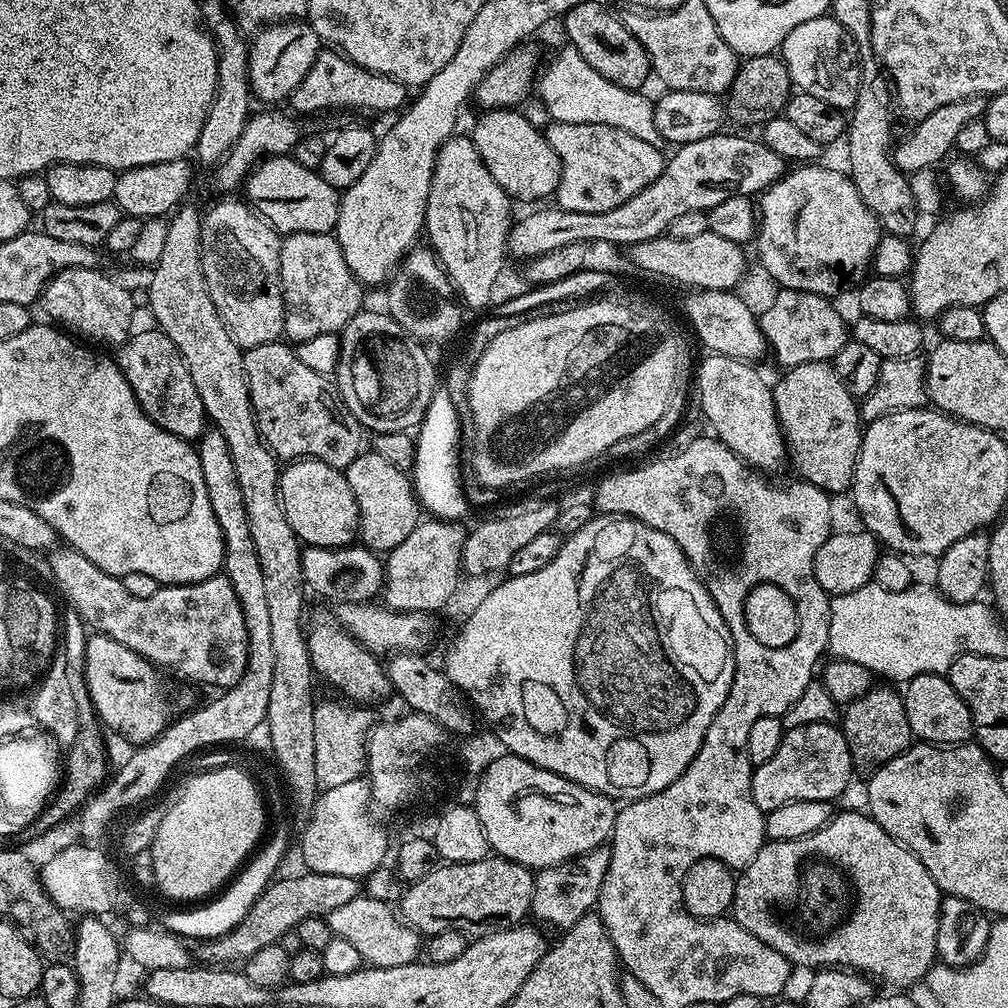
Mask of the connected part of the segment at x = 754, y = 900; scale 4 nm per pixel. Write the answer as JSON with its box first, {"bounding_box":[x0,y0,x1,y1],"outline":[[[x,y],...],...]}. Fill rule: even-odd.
{"bounding_box":[730,811,942,990],"outline":[[[837,811],[825,828],[809,836],[804,836],[801,840],[768,840],[759,845],[753,851],[756,853],[753,854],[752,861],[745,866],[744,873],[736,876],[736,889],[730,916],[746,930],[750,930],[750,934],[754,934],[754,938],[758,938],[762,942],[766,942],[766,946],[778,950],[778,954],[786,957],[793,966],[800,967],[801,964],[804,968],[812,968],[811,970],[820,970],[825,966],[839,966],[844,970],[855,970],[873,981],[881,980],[882,983],[892,987],[889,989],[908,990],[911,984],[916,984],[919,980],[921,983],[927,977],[928,969],[937,959],[936,939],[938,938],[942,893],[940,887],[934,882],[934,878],[930,878],[926,866],[922,866],[922,862],[918,862],[918,858],[913,852],[903,848],[894,838],[890,838],[890,834],[886,834],[886,830],[882,830],[882,826],[878,826],[878,822],[874,822],[871,816],[863,811],[860,812]]]}

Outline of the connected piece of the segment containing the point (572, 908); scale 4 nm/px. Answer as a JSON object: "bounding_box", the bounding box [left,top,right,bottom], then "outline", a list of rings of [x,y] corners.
{"bounding_box":[531,846,611,930],"outline":[[[601,846],[566,862],[558,862],[558,866],[539,869],[535,873],[531,915],[537,916],[541,925],[549,924],[559,930],[567,930],[578,918],[589,915],[597,907],[611,853],[611,847]]]}

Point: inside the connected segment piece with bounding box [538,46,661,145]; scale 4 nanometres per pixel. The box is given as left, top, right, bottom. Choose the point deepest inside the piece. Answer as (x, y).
(573, 92)

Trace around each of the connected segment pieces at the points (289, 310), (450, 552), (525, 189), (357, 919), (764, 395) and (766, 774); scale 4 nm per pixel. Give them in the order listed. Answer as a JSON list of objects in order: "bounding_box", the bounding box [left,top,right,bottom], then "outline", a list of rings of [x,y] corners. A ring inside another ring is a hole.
[{"bounding_box":[280,232,365,342],"outline":[[[293,232],[283,237],[280,285],[284,291],[284,330],[292,342],[309,340],[318,334],[339,333],[364,304],[365,289],[354,278],[350,266],[346,266],[335,235],[326,232]]]},{"bounding_box":[382,518,466,613],"outline":[[[424,518],[406,534],[406,542],[387,553],[382,600],[396,611],[439,613],[439,608],[456,592],[462,577],[466,528],[455,520]]]},{"bounding_box":[470,108,560,202],"outline":[[[494,108],[484,110],[479,113],[481,116],[477,118],[476,125],[470,129],[470,135],[474,146],[478,150],[478,154],[482,158],[482,162],[486,162],[486,170],[490,170],[490,174],[494,178],[494,182],[498,182],[498,186],[502,186],[502,190],[506,190],[506,194],[512,197],[513,201],[520,200],[540,200],[536,202],[544,202],[544,200],[553,195],[560,181],[560,159],[558,154],[554,154],[554,150],[550,146],[547,135],[543,131],[540,132],[520,113],[520,110],[511,108]]]},{"bounding_box":[327,894,422,967],"outline":[[[367,894],[350,898],[343,906],[330,910],[327,922],[333,936],[346,938],[358,950],[361,961],[371,967],[406,966],[419,961],[422,956],[422,936],[398,915],[391,904]]]},{"bounding_box":[694,354,786,474],"outline":[[[715,354],[705,355],[701,362],[700,369],[694,376],[694,392],[700,395],[700,408],[708,419],[708,424],[716,439],[722,441],[738,458],[742,458],[745,464],[765,473],[772,474],[775,468],[786,464],[786,445],[784,432],[780,429],[780,423],[774,410],[774,398],[769,381],[764,381],[755,372],[751,363],[743,360],[735,360],[729,356],[717,356]]]},{"bounding_box":[752,723,854,813],"outline":[[[835,723],[831,724],[803,724],[797,728],[789,728],[784,733],[782,738],[782,746],[778,746],[778,751],[772,755],[767,762],[755,765],[752,773],[752,797],[754,802],[759,806],[761,812],[767,813],[770,810],[778,810],[778,806],[786,806],[786,802],[806,802],[807,800],[827,800],[829,802],[835,801],[835,796],[840,796],[848,788],[848,783],[854,777],[854,769],[852,767],[852,759],[850,758],[850,746],[846,742],[843,731]]]}]

